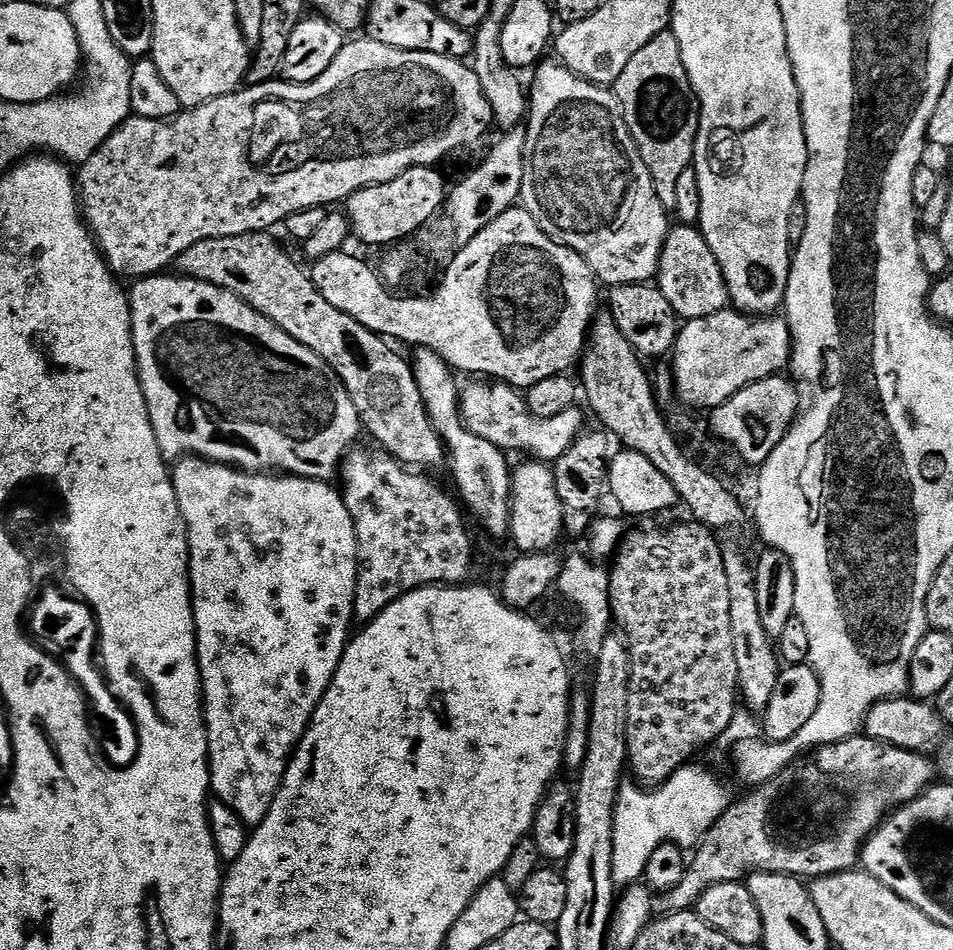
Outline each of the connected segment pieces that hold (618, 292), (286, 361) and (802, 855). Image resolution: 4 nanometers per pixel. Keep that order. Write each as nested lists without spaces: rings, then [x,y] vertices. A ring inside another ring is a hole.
[[[617,284],[609,287],[607,315],[614,318],[618,330],[622,330],[622,338],[630,342],[630,346],[636,351],[637,356],[667,357],[676,347],[676,337],[679,336],[682,327],[681,321],[676,315],[674,306],[666,302],[659,287],[647,284]]]
[[[157,274],[137,279],[130,288],[128,305],[132,311],[132,341],[136,355],[136,373],[142,386],[142,394],[146,398],[146,410],[150,414],[150,426],[154,430],[154,438],[158,438],[158,450],[164,459],[175,462],[189,456],[199,456],[201,460],[213,460],[215,464],[231,464],[241,472],[262,472],[265,474],[287,474],[301,476],[306,480],[335,481],[342,468],[342,461],[347,457],[352,444],[362,436],[362,425],[358,410],[354,410],[354,402],[350,402],[350,394],[346,394],[346,386],[332,373],[314,354],[314,350],[306,350],[302,342],[294,342],[286,330],[274,326],[258,310],[254,310],[242,298],[222,290],[218,286],[210,286],[210,282],[191,280],[188,276]]]
[[[864,734],[851,736],[848,740],[843,740],[837,744],[821,744],[819,748],[801,756],[795,764],[789,764],[783,772],[779,772],[767,784],[759,785],[753,791],[756,792],[753,796],[746,797],[741,804],[733,803],[721,814],[719,822],[709,830],[706,839],[701,843],[700,847],[695,849],[696,865],[693,868],[691,865],[685,871],[682,882],[678,882],[678,886],[667,893],[667,911],[673,914],[675,912],[687,912],[695,909],[696,903],[700,901],[700,896],[707,888],[713,888],[715,884],[734,884],[743,881],[745,878],[757,872],[773,872],[779,876],[795,876],[797,878],[815,878],[817,876],[832,876],[835,872],[853,871],[861,859],[865,844],[868,843],[876,829],[880,827],[882,821],[885,819],[886,813],[889,810],[895,810],[903,805],[911,804],[913,800],[916,800],[924,792],[927,792],[933,781],[937,779],[937,765],[933,761],[931,764],[928,760],[931,759],[927,755],[919,752],[907,752],[889,744],[882,744],[878,740],[869,740],[867,735]]]

